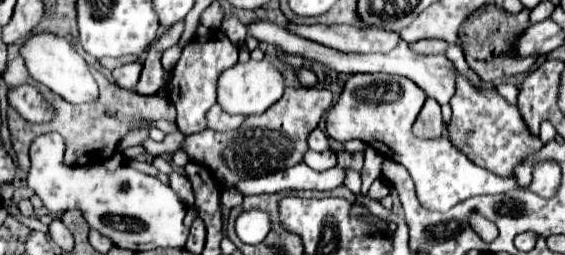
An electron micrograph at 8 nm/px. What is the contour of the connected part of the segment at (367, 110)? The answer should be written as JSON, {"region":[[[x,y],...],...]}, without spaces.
{"region":[[[369,73],[351,75],[343,87],[339,101],[327,113],[327,133],[337,141],[361,139],[363,143],[375,147],[391,161],[401,163],[413,183],[421,205],[433,211],[449,211],[455,203],[461,203],[475,195],[485,193],[505,193],[517,187],[515,179],[499,177],[483,167],[477,167],[447,139],[419,139],[413,135],[411,127],[425,103],[425,93],[407,77]]]}

